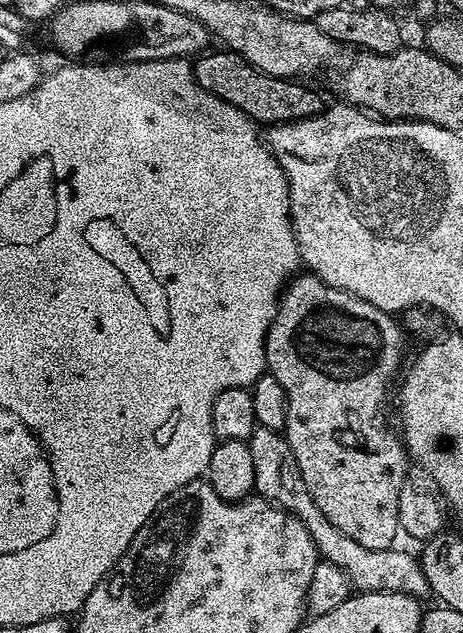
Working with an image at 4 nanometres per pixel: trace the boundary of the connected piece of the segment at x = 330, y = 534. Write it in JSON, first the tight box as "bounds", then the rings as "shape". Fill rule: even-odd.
{"bounds":[248,427,430,598],"shape":[[[257,427],[250,435],[248,443],[252,450],[252,466],[256,469],[254,492],[275,507],[291,512],[305,526],[319,557],[339,568],[357,591],[399,592],[419,598],[430,592],[417,555],[409,556],[406,552],[398,552],[397,547],[368,550],[368,546],[360,546],[360,542],[352,542],[352,538],[340,534],[340,530],[336,530],[336,526],[332,526],[328,518],[320,514],[320,506],[312,502],[312,494],[308,494],[308,486],[304,486],[300,466],[296,466],[296,454],[292,446],[288,446],[282,432]]]}

